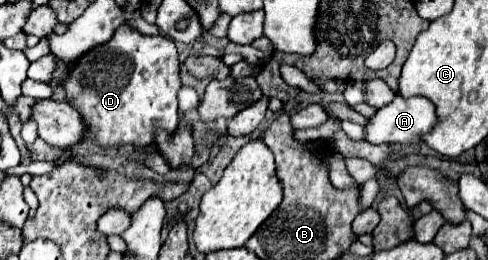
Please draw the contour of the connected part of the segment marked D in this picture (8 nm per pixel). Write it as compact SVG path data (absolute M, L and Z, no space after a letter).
M126 24L116 30L110 42L88 52L68 72L68 80L64 82L68 102L82 114L88 126L86 140L92 140L106 148L122 146L122 144L132 144L132 146L154 144L156 130L166 130L168 134L172 134L180 122L180 112L178 112L180 86L182 86L180 64L174 42L166 36L142 36L136 30L130 30Z

